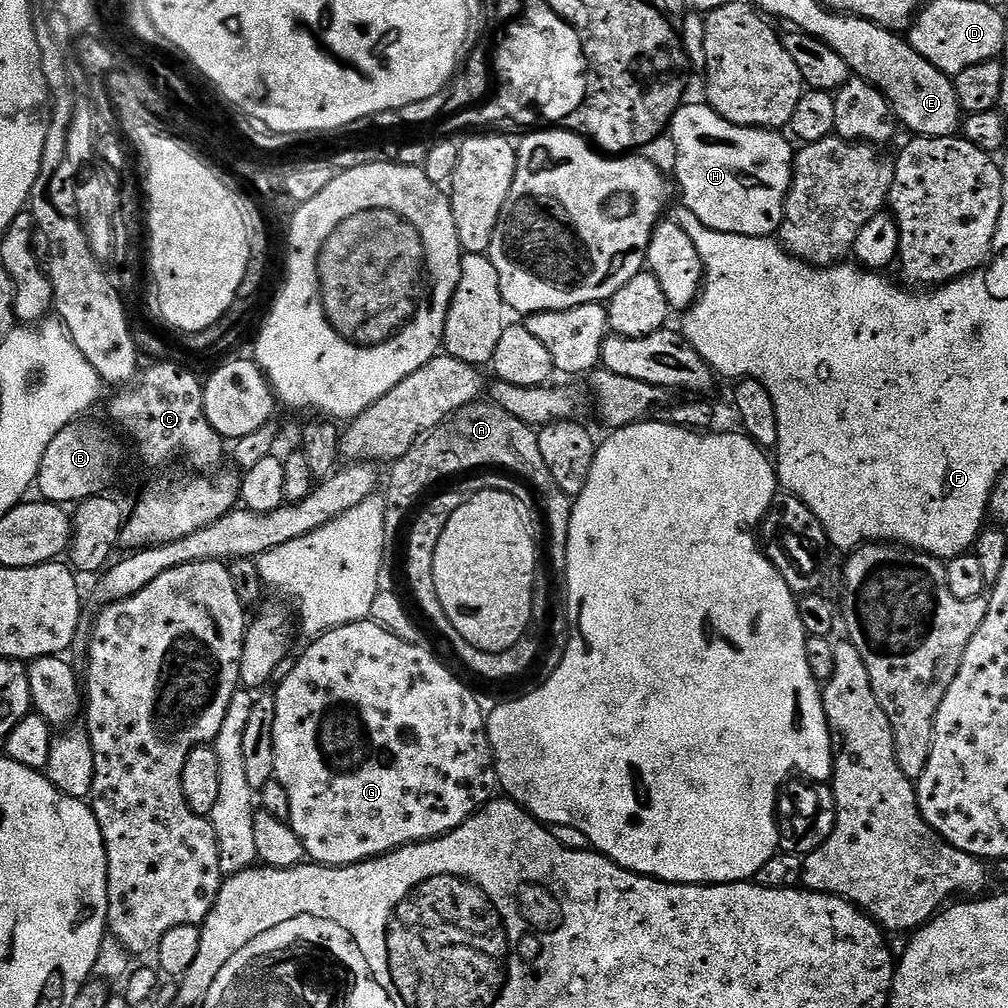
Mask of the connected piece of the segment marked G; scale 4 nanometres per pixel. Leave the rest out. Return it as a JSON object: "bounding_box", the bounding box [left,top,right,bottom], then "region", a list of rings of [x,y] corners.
{"bounding_box":[274,618,498,868],"region":[[[371,618],[330,629],[315,637],[309,644],[312,645],[298,656],[294,670],[290,670],[290,678],[279,681],[277,688],[280,689],[275,689],[274,692],[274,778],[290,798],[288,823],[294,834],[298,834],[309,861],[342,868],[346,864],[360,864],[364,860],[384,856],[398,848],[405,848],[408,844],[436,840],[462,826],[462,822],[466,822],[477,810],[493,800],[498,792],[498,781],[496,761],[492,758],[488,737],[486,708],[480,705],[479,698],[427,646],[403,641]]]}

